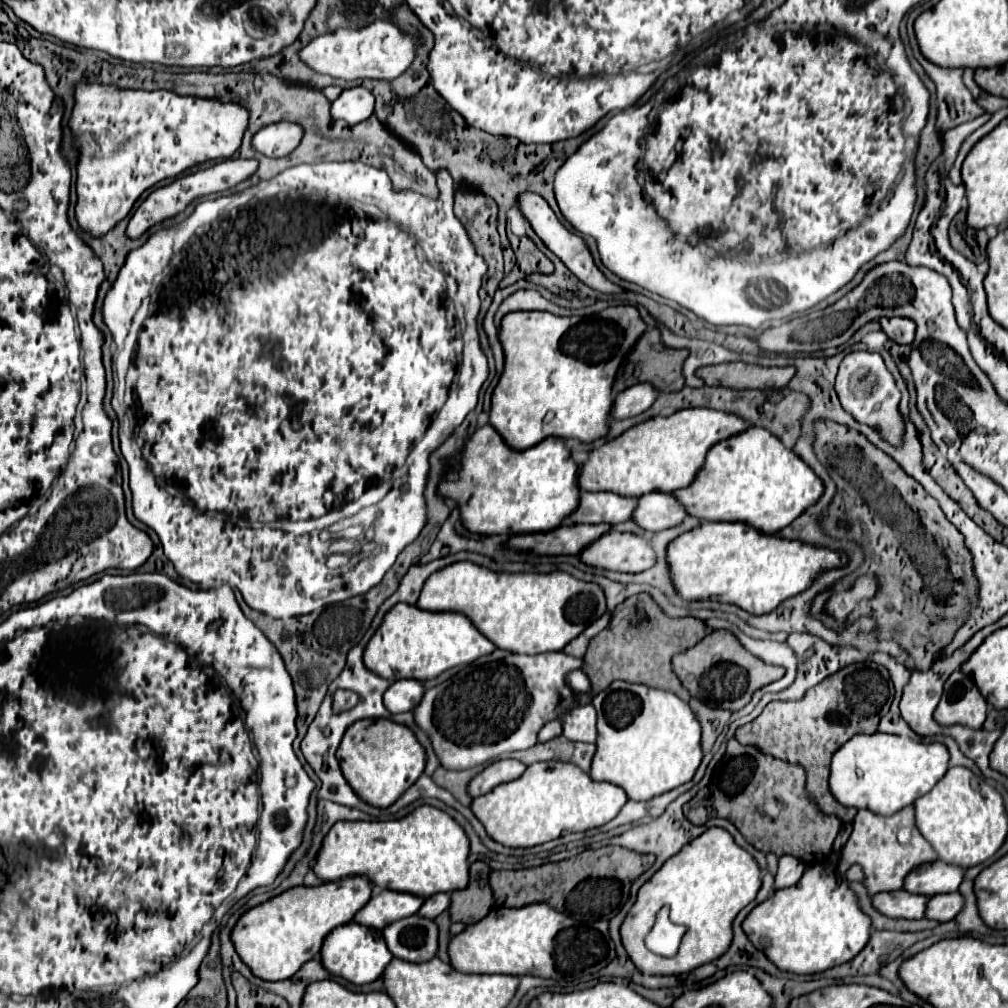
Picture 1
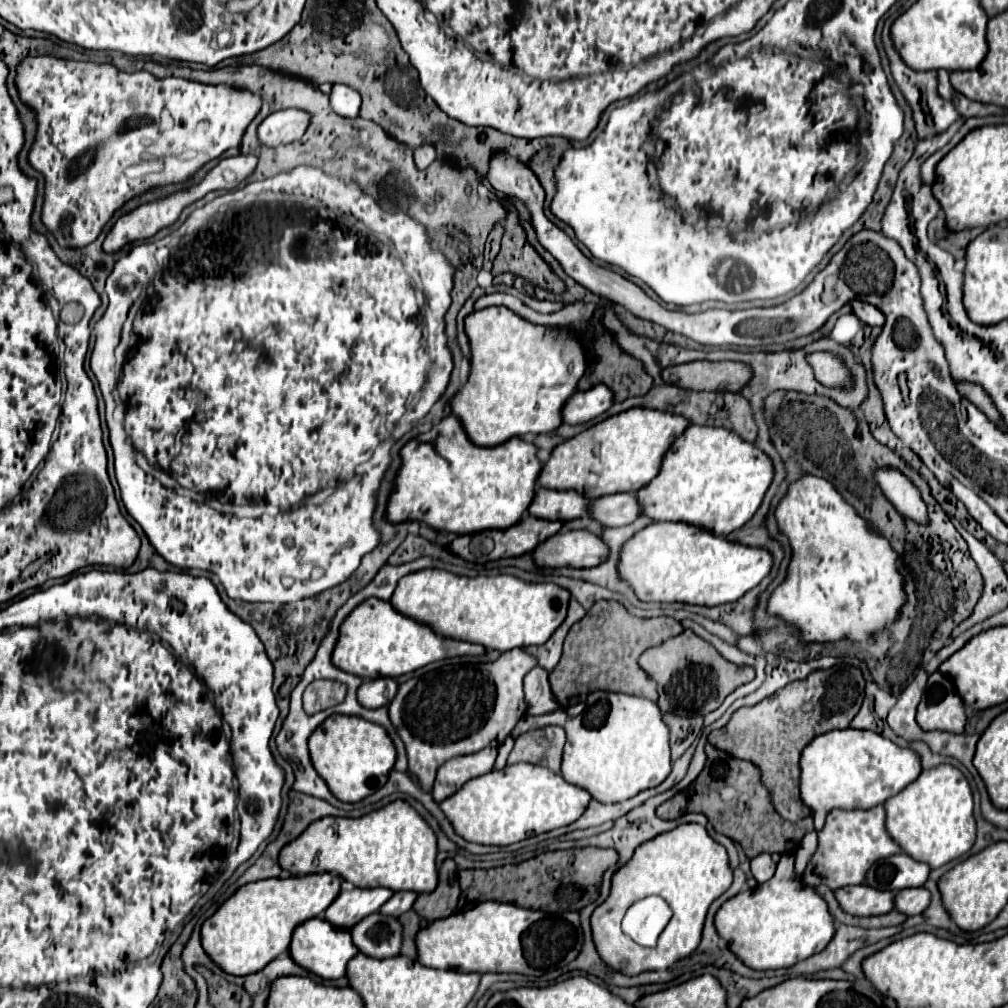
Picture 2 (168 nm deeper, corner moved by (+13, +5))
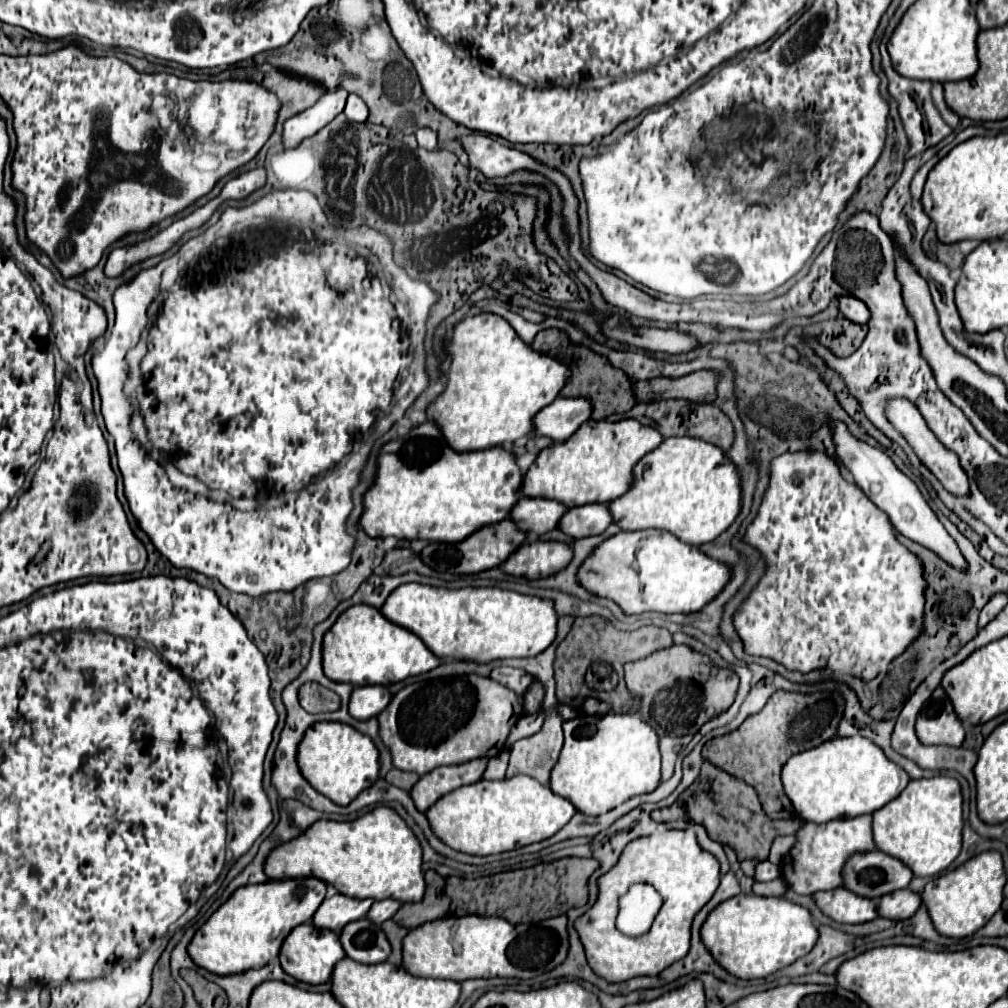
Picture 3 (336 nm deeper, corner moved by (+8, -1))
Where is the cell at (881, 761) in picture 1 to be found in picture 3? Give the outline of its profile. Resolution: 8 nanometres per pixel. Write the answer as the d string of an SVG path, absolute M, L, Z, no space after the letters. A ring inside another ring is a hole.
M851 736L833 738L817 748L791 756L781 770L781 782L795 812L803 820L825 824L835 818L873 814L903 792L909 776L893 764L877 744L863 736Z

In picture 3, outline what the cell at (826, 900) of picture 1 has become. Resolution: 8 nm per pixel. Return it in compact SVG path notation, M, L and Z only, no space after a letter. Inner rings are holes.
M737 894L709 912L701 926L701 940L715 962L741 980L765 978L797 958L805 956L817 942L817 926L809 910L785 898Z

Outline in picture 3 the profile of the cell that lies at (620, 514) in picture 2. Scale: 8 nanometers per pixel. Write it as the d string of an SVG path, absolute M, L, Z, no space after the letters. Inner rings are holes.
M587 504L569 508L567 516L559 520L559 530L571 538L585 538L601 534L613 522L607 504Z

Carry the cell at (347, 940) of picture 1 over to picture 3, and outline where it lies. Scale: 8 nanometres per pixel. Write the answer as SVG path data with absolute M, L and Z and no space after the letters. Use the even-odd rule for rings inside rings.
M299 924L295 926L295 930L291 930L291 934L283 940L283 946L279 950L279 962L283 966L283 970L293 976L299 982L307 982L307 984L323 984L329 982L333 966L345 956L341 942L339 942L339 934L331 932L331 930L319 930L313 924Z

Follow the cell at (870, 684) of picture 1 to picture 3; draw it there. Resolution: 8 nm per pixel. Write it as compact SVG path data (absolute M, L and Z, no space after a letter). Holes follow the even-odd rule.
M775 692L767 704L763 706L761 712L749 716L735 732L731 734L725 734L725 736L719 736L719 738L713 738L709 740L705 746L703 746L703 760L709 760L713 766L725 770L727 774L747 782L749 786L753 786L759 794L759 800L761 800L761 806L765 810L765 814L769 818L793 818L795 812L793 812L793 806L791 806L791 800L785 796L783 792L783 784L781 784L781 766L793 756L793 754L799 754L803 750L811 750L827 740L831 740L837 732L837 724L843 716L843 698L839 692L817 692L817 694L795 694L795 692Z

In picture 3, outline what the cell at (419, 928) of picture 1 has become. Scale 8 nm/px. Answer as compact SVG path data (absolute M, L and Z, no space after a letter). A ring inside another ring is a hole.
M361 918L359 922L351 922L351 926L343 926L339 940L343 942L343 952L355 962L363 964L379 964L385 962L391 954L391 946L379 926Z

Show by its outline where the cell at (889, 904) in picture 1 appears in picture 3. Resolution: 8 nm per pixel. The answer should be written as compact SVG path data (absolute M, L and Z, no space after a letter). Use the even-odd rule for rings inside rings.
M847 888L839 890L827 890L819 894L811 894L815 904L821 908L825 916L829 916L835 922L843 924L861 924L877 918L877 906L871 898L859 898Z

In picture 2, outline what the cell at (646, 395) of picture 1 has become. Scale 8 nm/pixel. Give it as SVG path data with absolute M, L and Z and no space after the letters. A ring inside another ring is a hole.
M604 384L594 386L586 392L576 392L562 410L564 422L582 424L604 414L614 404L614 392L604 388Z

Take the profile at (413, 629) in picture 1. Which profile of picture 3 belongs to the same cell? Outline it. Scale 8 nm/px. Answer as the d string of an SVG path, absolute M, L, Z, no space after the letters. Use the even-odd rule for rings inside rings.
M357 604L341 612L323 636L323 672L335 682L347 682L353 686L387 686L429 672L439 664L443 664L443 660L431 654L413 632L389 622L377 608L367 604Z

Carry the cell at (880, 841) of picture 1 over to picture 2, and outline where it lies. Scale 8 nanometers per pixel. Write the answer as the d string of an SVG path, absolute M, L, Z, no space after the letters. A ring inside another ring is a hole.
M882 804L870 810L836 808L828 814L824 830L818 832L818 850L804 874L804 882L810 886L826 884L832 890L852 884L864 884L870 864L876 864L878 860L894 856L898 852L902 852L900 844L890 834L886 834L886 810Z

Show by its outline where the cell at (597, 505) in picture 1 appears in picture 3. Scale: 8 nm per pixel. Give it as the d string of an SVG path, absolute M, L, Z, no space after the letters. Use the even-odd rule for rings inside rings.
M519 498L515 510L511 510L511 520L525 534L545 534L559 526L559 518L567 512L567 508L555 500L545 498Z

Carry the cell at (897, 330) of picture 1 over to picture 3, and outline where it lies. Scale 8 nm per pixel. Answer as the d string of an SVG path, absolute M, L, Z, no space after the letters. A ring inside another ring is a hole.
M839 296L837 302L839 302L839 312L841 312L847 320L857 322L857 324L867 324L867 320L869 320L869 310L867 310L867 306L865 306L861 300L851 298L851 296Z

